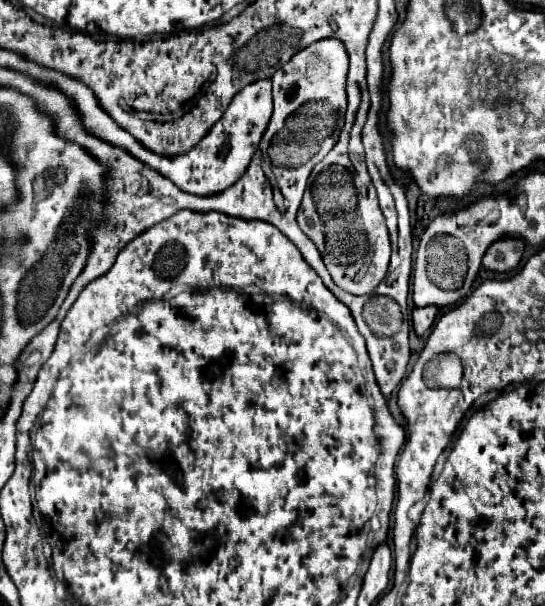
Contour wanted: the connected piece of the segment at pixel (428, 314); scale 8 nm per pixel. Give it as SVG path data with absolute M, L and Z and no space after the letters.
M428 305L428 307L414 307L412 311L412 323L414 323L414 331L418 337L422 337L434 323L438 313L436 305Z

